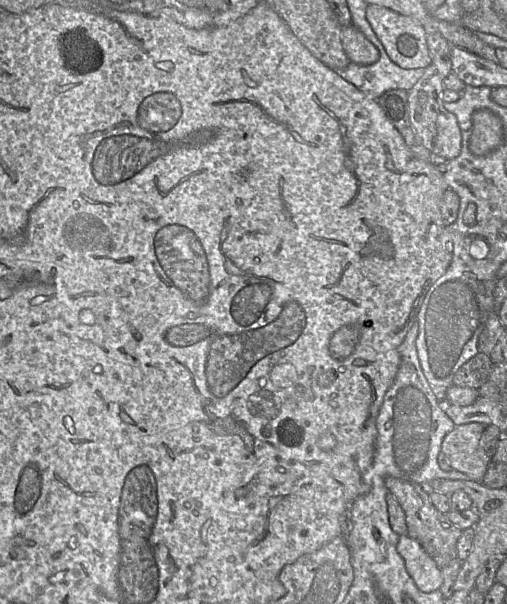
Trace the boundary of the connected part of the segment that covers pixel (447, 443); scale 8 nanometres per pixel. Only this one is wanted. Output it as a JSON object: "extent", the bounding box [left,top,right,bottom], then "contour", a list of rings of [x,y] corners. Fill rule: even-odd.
{"extent":[441,422,491,483],"contour":[[[477,422],[456,426],[441,445],[441,452],[453,469],[465,473],[469,480],[481,483],[491,461],[482,447],[485,427]]]}

